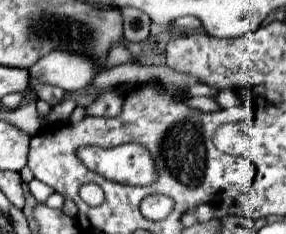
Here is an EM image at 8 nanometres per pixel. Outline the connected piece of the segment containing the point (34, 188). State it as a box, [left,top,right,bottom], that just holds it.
[31,180,53,202]

